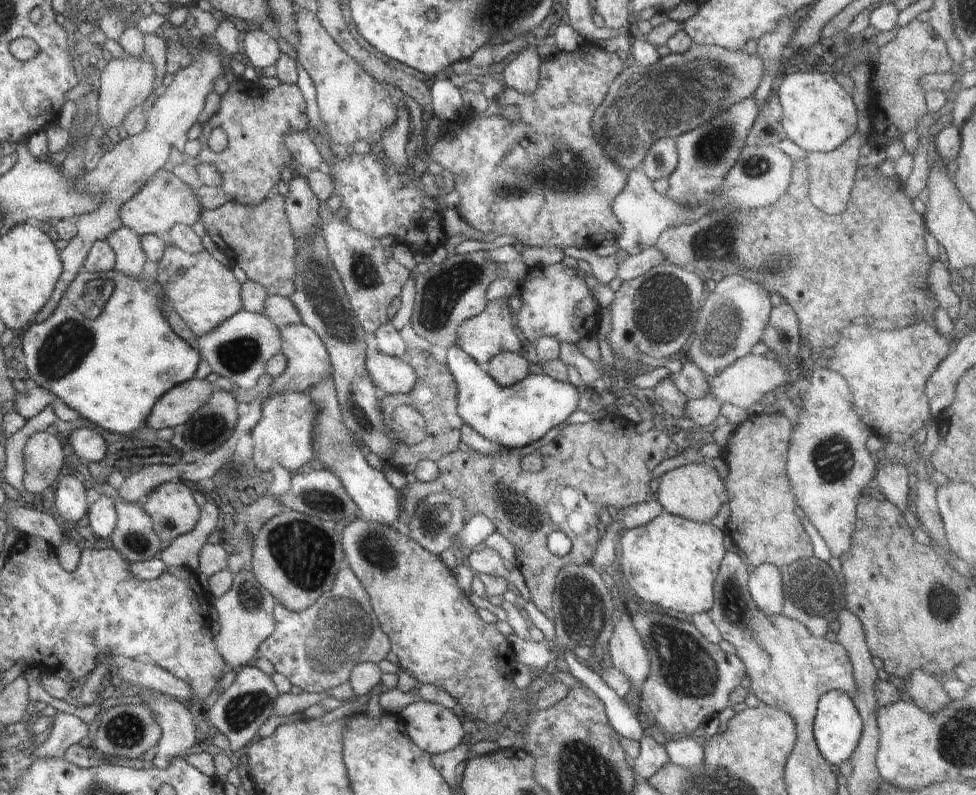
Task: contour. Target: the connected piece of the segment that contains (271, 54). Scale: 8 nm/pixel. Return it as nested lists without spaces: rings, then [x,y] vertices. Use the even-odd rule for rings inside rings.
[[[254,29],[245,36],[244,61],[252,64],[260,73],[266,66],[275,64],[280,56],[278,43],[270,35],[261,30]]]

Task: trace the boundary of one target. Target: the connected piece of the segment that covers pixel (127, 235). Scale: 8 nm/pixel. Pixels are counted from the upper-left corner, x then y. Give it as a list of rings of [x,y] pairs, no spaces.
[[[122,225],[110,232],[105,240],[116,253],[116,268],[113,270],[127,277],[142,278],[147,258],[139,234],[134,229]]]

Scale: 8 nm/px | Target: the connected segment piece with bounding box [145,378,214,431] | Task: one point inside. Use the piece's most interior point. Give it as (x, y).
(175, 407)

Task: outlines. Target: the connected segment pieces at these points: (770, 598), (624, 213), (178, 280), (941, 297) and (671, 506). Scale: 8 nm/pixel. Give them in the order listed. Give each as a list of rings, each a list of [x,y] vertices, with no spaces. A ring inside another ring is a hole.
[[[774,564],[757,566],[749,574],[748,588],[756,606],[767,615],[780,615],[783,612],[783,574]]]
[[[641,168],[627,172],[626,186],[616,196],[614,204],[611,206],[611,210],[622,225],[622,232],[617,239],[619,248],[625,250],[629,255],[638,254],[645,248],[654,245],[662,232],[678,226],[676,222],[686,220],[683,225],[692,222],[694,217],[691,215],[691,211],[683,209],[681,206],[668,195],[661,195]]]
[[[168,245],[163,258],[158,261],[154,278],[158,280],[162,294],[171,302],[172,308],[197,337],[209,334],[213,328],[243,308],[241,283],[232,271],[214,259],[207,249],[190,254],[176,245]]]
[[[935,260],[932,264],[928,276],[928,285],[933,298],[939,302],[940,307],[948,312],[952,324],[954,324],[956,314],[960,312],[960,296],[950,287],[954,275],[940,260]]]
[[[707,460],[702,464],[689,464],[664,473],[656,496],[661,511],[668,511],[691,521],[710,523],[726,500],[725,481]]]

